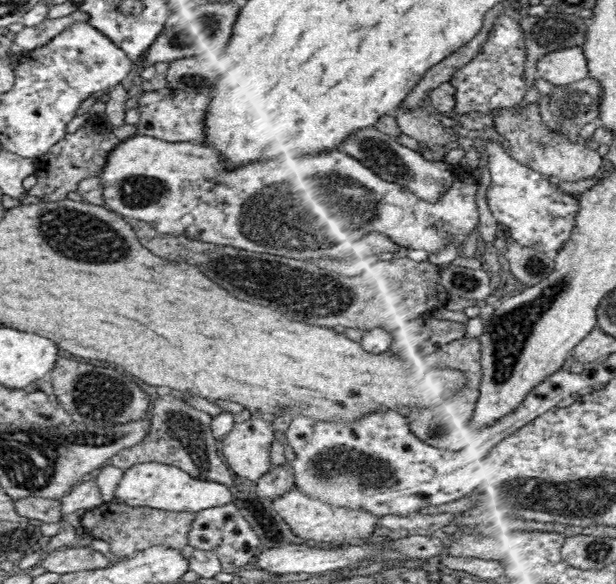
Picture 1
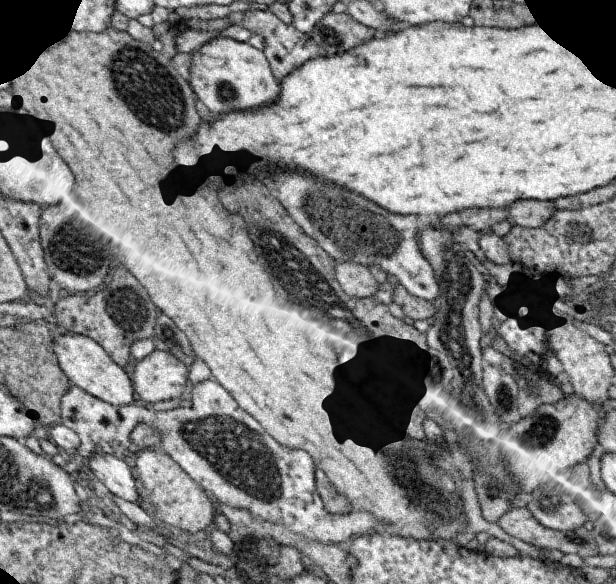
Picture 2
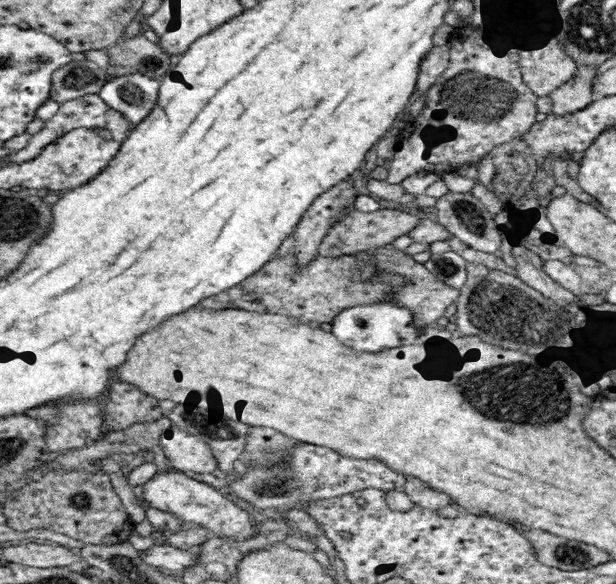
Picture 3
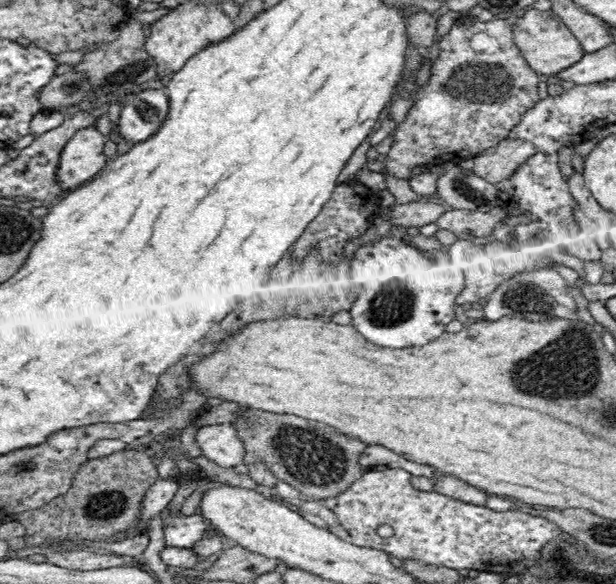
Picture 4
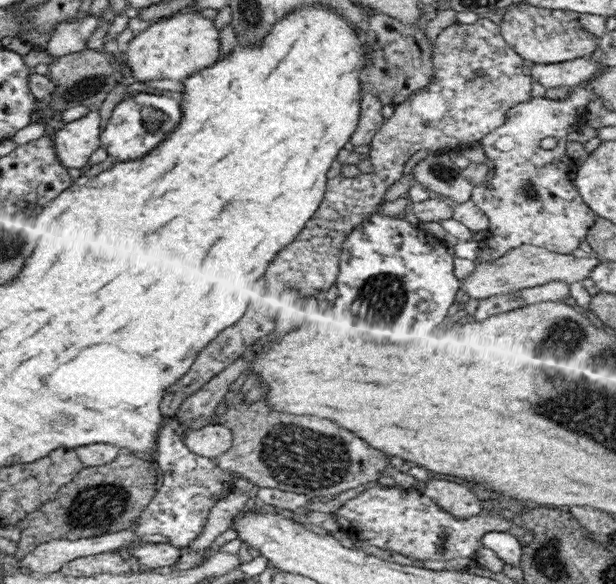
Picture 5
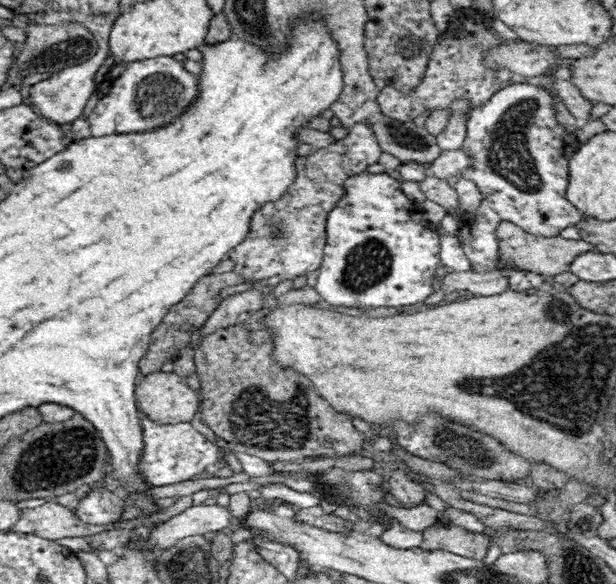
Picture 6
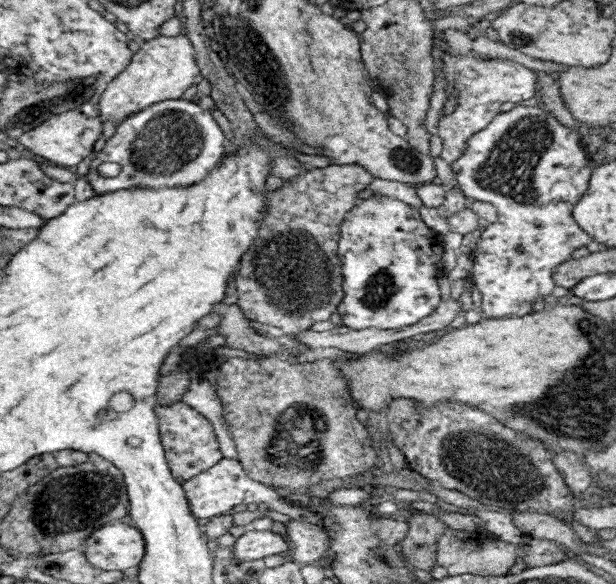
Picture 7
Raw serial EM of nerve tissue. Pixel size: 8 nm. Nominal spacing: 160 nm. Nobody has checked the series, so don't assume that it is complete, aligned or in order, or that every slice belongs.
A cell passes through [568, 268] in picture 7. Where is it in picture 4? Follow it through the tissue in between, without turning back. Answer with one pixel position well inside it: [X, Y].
[481, 278]

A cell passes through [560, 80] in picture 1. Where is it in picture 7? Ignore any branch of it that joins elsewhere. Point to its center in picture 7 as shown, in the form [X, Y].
[574, 33]

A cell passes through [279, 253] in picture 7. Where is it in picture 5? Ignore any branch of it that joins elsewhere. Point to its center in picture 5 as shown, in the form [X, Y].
[476, 79]

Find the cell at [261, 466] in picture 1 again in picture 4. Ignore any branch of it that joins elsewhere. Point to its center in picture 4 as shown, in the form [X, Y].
[219, 443]

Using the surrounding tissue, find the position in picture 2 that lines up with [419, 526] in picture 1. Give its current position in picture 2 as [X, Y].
[258, 543]

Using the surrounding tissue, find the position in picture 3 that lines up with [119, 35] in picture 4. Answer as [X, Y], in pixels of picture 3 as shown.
[115, 30]

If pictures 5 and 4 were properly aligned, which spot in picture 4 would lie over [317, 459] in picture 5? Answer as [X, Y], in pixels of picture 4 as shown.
[316, 457]

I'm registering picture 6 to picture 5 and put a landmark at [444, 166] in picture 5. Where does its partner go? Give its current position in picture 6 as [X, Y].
[439, 143]

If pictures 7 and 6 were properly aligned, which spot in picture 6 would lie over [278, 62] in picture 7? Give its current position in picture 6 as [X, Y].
[273, 29]

